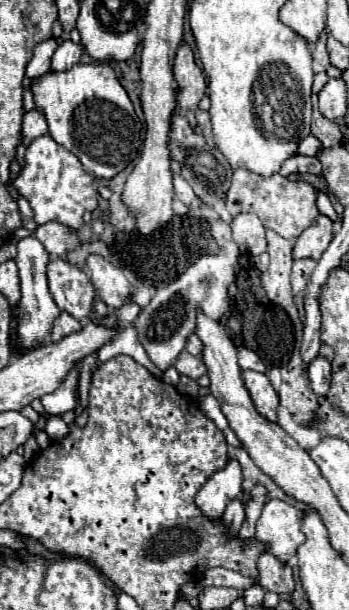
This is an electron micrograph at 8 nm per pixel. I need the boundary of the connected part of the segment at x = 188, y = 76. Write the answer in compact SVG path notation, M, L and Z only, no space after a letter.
M182 41L174 61L174 79L178 83L178 105L182 111L198 109L202 95L206 93L206 79L202 69L196 65L192 47Z

